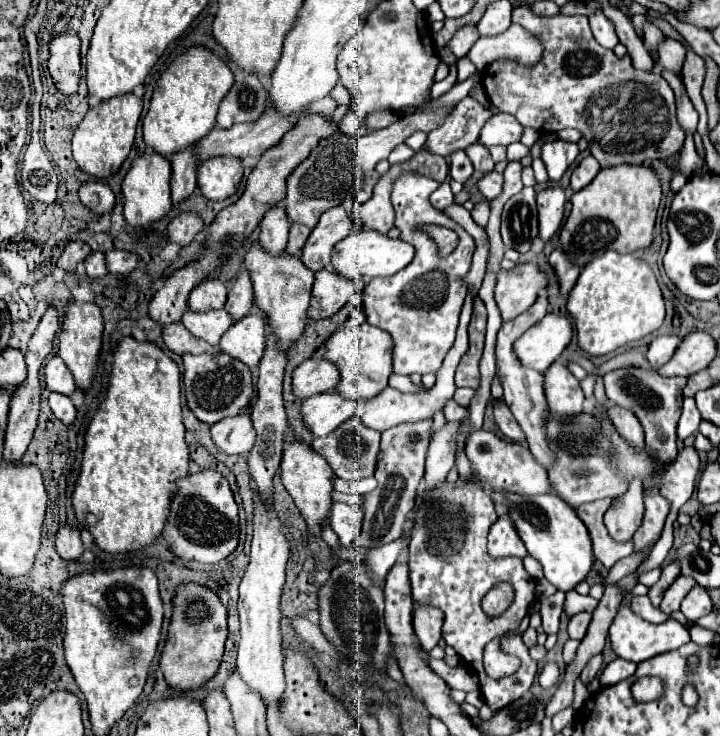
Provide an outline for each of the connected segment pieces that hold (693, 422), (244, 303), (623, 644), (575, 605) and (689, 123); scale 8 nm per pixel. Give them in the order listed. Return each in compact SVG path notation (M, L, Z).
M686 397L686 399L684 399L682 417L680 417L680 421L678 421L678 437L680 437L680 439L686 439L688 435L696 433L700 421L702 421L702 417L700 417L700 411L696 409L694 399L692 399L692 397Z
M244 271L232 283L224 309L230 313L230 317L234 321L240 321L244 315L248 315L252 311L252 303L254 303L252 283L250 283L250 275Z
M632 571L630 575L622 577L616 585L622 589L622 603L618 607L618 613L614 617L614 623L610 625L610 641L612 641L612 649L616 655L620 655L622 659L626 661L634 661L634 663L640 663L644 659L650 659L654 655L660 655L660 653L666 653L666 651L672 651L672 649L678 649L682 647L684 643L690 641L690 633L676 621L676 619L670 619L666 623L660 623L660 625L652 625L644 619L640 619L636 613L632 613L630 609L630 603L628 603L628 595L632 593L632 589L636 587L638 583L638 571Z
M568 591L568 593L566 593L564 611L568 613L568 617L572 617L572 615L576 615L578 611L588 611L588 613L592 613L592 611L596 609L596 605L598 605L598 601L592 599L590 595L588 595L588 597L582 597L582 595L576 593L576 591Z
M662 71L662 77L672 85L674 89L676 103L678 103L678 109L676 109L676 115L679 123L682 123L682 129L688 133L694 134L697 129L699 121L698 111L694 109L692 101L688 99L688 95L684 93L684 85L682 81L678 79L676 73L672 71Z

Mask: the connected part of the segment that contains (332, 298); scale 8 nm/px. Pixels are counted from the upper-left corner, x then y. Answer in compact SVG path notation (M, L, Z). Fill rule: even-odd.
M332 265L326 267L326 271L318 271L314 285L312 285L312 299L310 299L310 307L308 307L308 317L314 321L332 317L358 291L362 291L360 285L356 285L350 279L338 277L338 273L334 271Z

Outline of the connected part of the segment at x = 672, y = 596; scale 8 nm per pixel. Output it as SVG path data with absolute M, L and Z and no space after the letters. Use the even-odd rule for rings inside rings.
M678 575L678 579L668 587L668 591L664 593L664 599L662 599L662 605L660 609L670 615L674 611L680 609L680 603L682 599L690 593L690 589L696 585L696 581L692 577L686 577L686 575Z

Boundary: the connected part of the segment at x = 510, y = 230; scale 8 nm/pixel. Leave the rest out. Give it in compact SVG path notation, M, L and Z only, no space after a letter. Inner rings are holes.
M524 187L518 195L510 197L502 211L502 241L506 247L518 253L528 253L532 241L538 237L538 213L536 213L536 193L534 187Z

